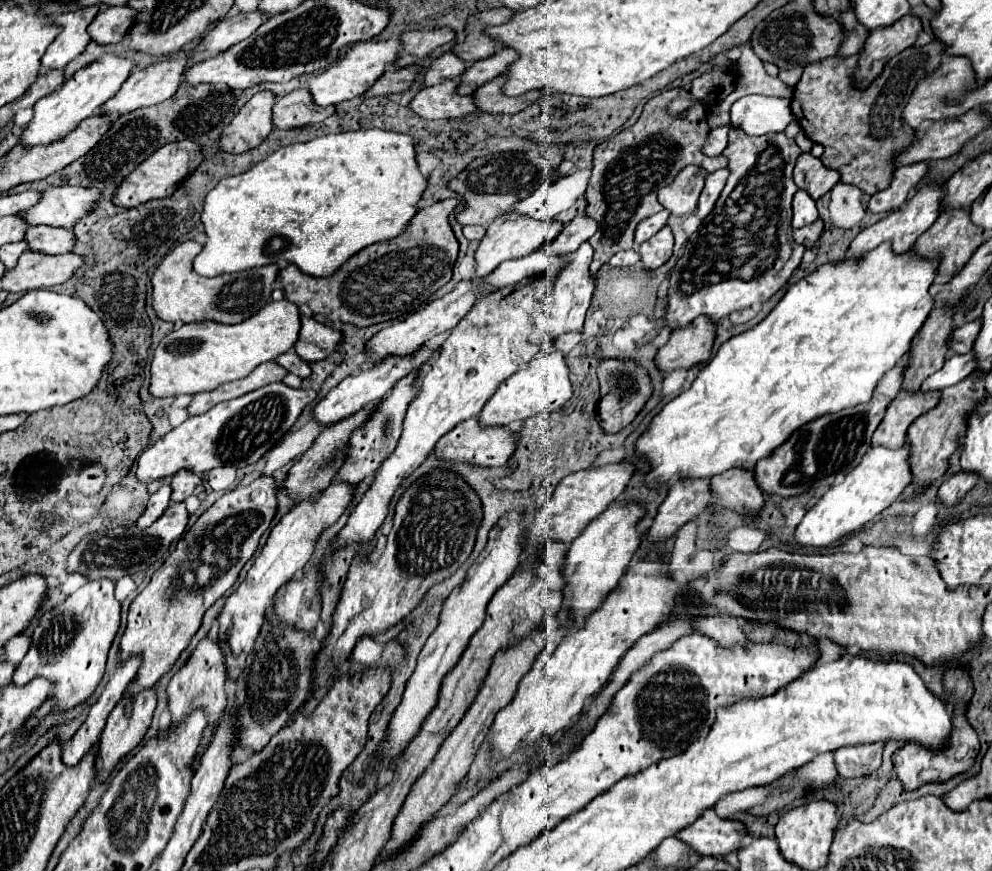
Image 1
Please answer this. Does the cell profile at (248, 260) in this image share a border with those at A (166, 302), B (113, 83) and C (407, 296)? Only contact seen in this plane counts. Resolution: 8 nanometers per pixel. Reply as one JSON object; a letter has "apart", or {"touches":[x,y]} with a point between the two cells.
{"A":{"touches":[225,273]},"B":"apart","C":{"touches":[355,253]}}

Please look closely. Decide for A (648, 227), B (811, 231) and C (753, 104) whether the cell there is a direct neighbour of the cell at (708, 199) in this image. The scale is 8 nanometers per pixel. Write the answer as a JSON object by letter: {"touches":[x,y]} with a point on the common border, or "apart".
{"A":"apart","B":"apart","C":"apart"}

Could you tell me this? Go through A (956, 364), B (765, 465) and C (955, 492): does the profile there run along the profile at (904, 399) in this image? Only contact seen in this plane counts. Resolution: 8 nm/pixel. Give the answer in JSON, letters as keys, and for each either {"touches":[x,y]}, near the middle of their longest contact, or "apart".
{"A":{"touches":[929,391]},"B":{"touches":[882,417]},"C":"apart"}

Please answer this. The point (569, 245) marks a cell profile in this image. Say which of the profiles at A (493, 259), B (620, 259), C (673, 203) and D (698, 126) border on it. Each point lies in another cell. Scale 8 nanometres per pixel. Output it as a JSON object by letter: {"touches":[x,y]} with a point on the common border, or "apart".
{"A":{"touches":[556,236]},"B":"apart","C":"apart","D":{"touches":[596,223]}}

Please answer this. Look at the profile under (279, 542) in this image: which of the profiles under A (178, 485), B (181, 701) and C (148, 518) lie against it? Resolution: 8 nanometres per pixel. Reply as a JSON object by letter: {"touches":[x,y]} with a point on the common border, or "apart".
{"A":"apart","B":{"touches":[225,663]},"C":"apart"}

